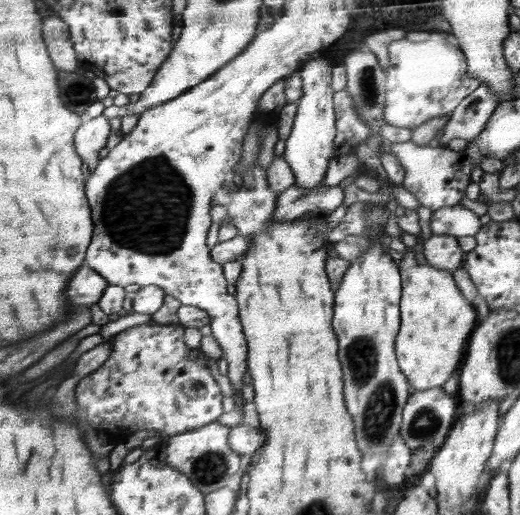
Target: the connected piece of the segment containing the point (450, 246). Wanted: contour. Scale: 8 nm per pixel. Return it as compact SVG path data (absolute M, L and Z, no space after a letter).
M436 234L426 239L423 244L426 261L434 267L454 273L464 262L464 254L456 236Z

